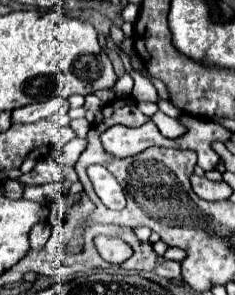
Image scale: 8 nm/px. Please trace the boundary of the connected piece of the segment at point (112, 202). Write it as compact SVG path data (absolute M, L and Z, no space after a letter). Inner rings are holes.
M90 166L88 176L104 206L108 206L110 210L122 210L126 206L122 186L104 166Z

